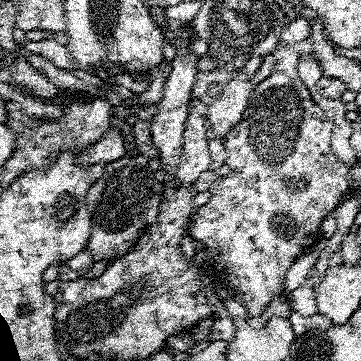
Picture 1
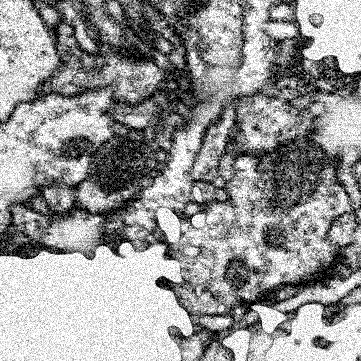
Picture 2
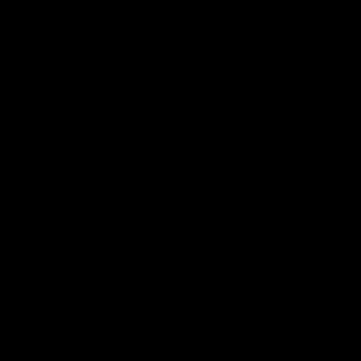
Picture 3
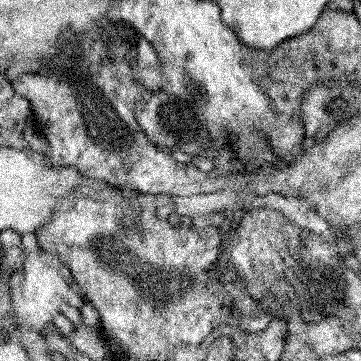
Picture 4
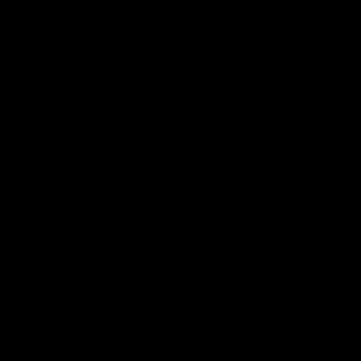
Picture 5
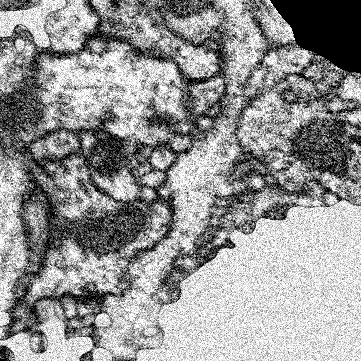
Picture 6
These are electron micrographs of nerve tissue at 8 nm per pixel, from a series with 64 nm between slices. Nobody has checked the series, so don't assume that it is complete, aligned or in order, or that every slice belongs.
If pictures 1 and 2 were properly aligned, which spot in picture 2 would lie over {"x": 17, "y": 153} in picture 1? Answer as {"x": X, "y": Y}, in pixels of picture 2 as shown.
{"x": 54, "y": 80}

